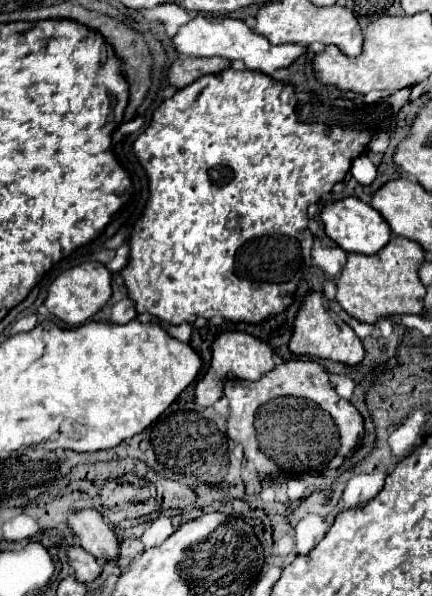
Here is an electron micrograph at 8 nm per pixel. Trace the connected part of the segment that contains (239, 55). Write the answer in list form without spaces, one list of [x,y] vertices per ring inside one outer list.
[[[197,16],[185,26],[177,30],[177,34],[171,38],[173,48],[179,54],[197,56],[197,58],[209,58],[209,56],[221,56],[227,60],[241,60],[247,70],[273,74],[279,68],[287,68],[295,58],[299,58],[305,48],[297,44],[281,44],[273,46],[265,36],[255,34],[251,28],[247,28],[241,20],[235,18],[213,18],[213,16]]]

